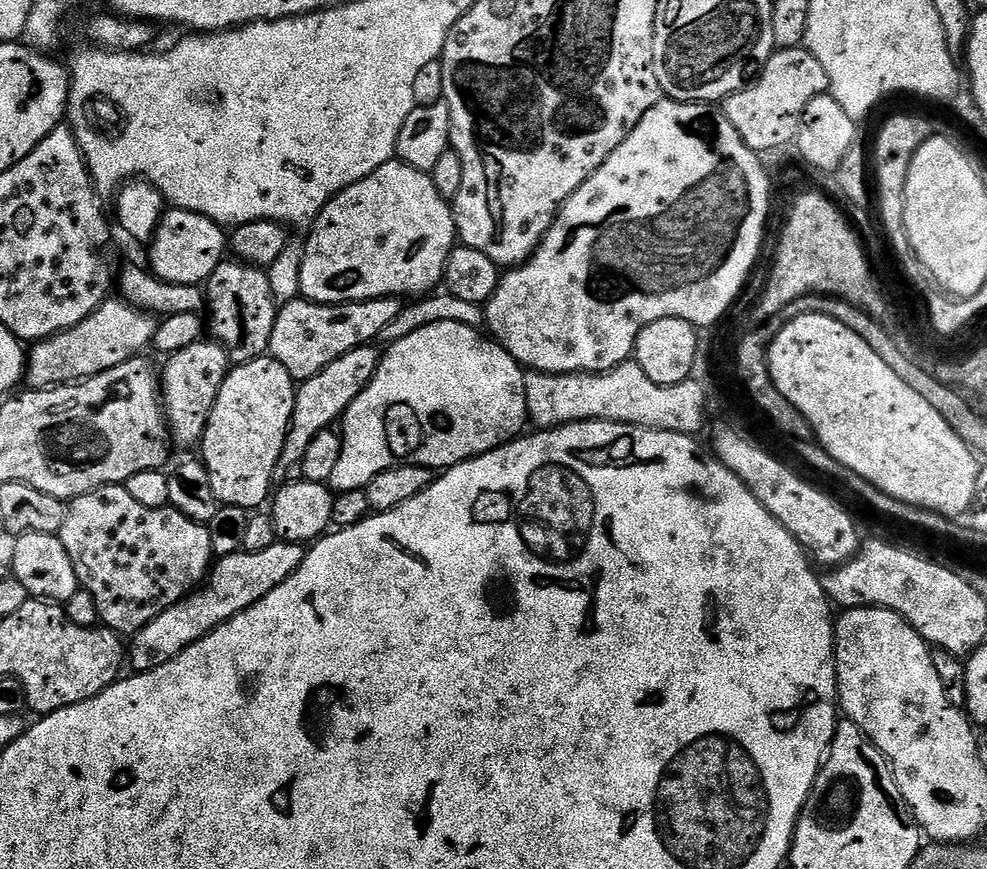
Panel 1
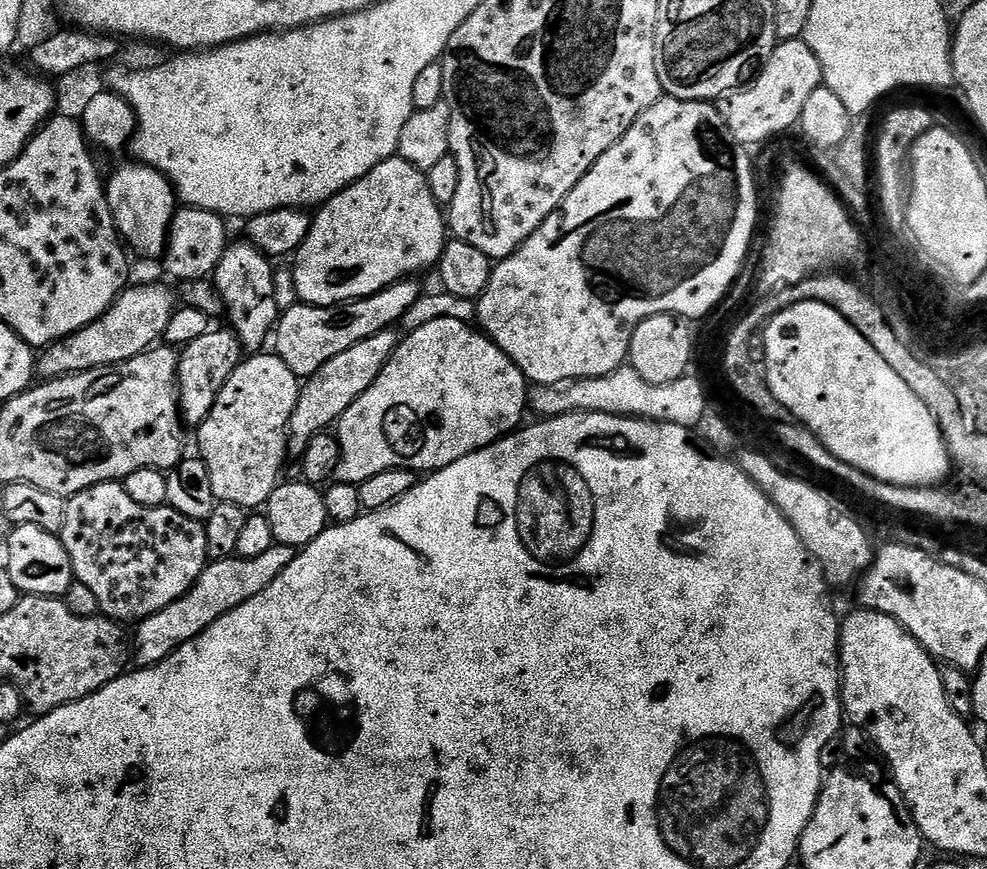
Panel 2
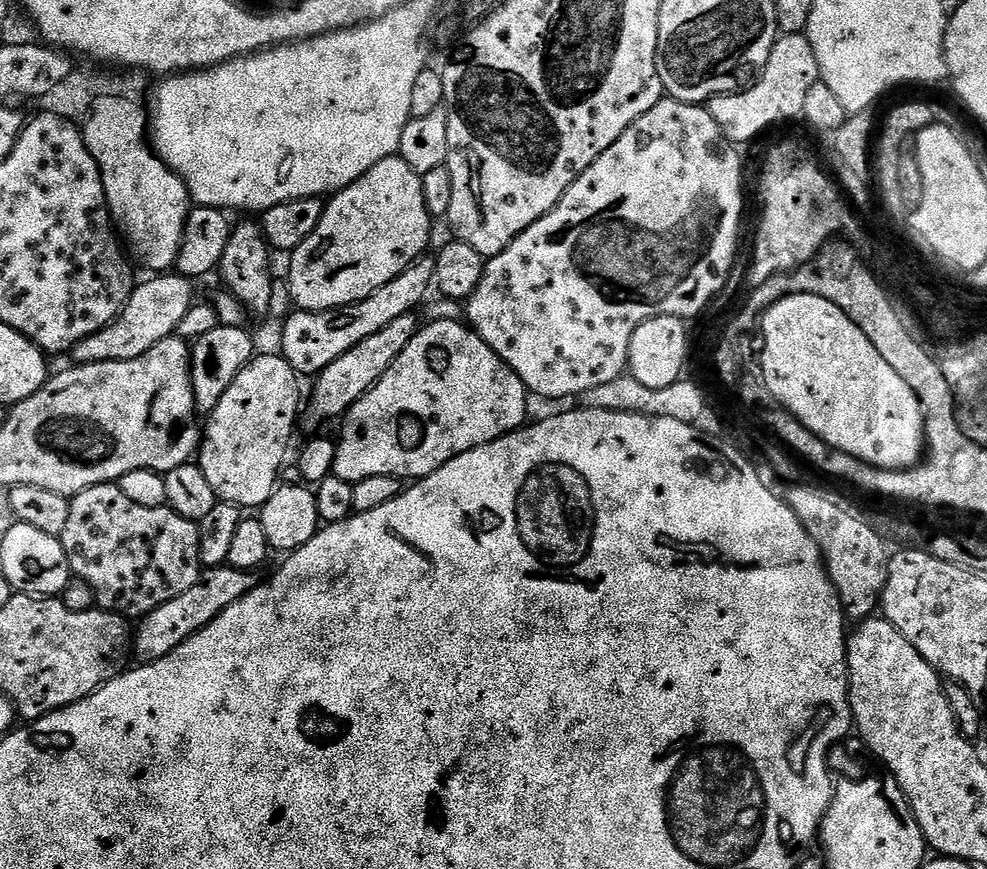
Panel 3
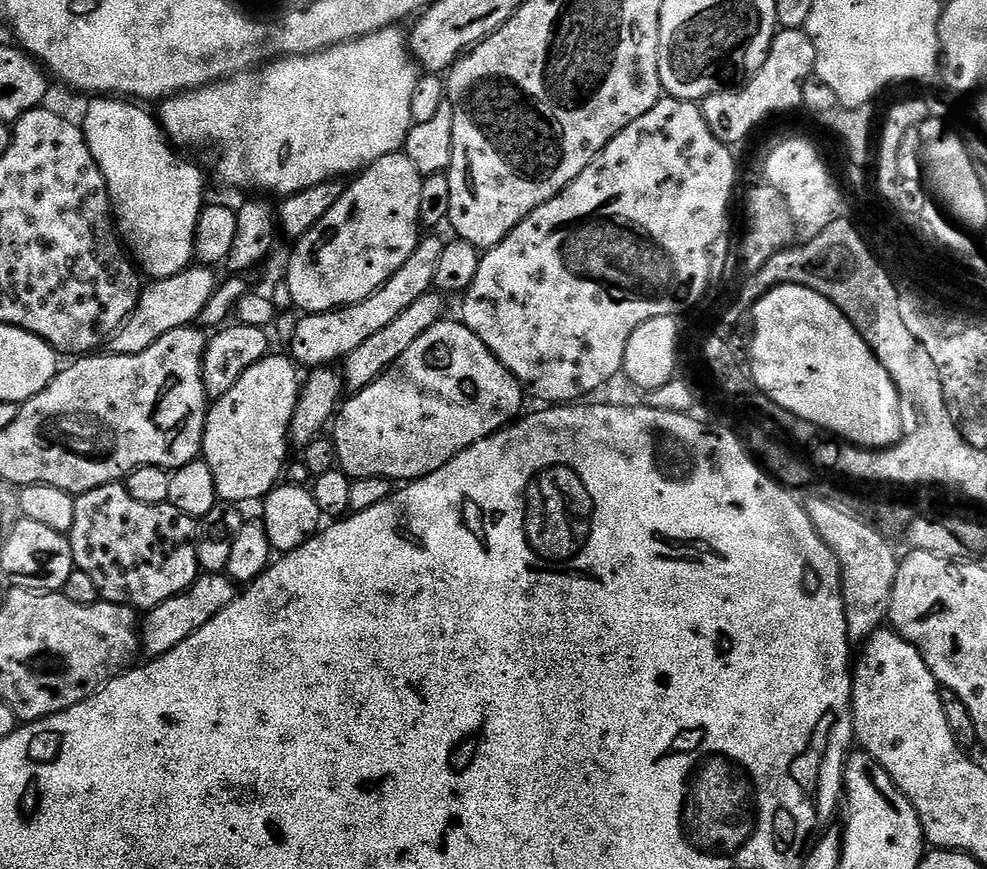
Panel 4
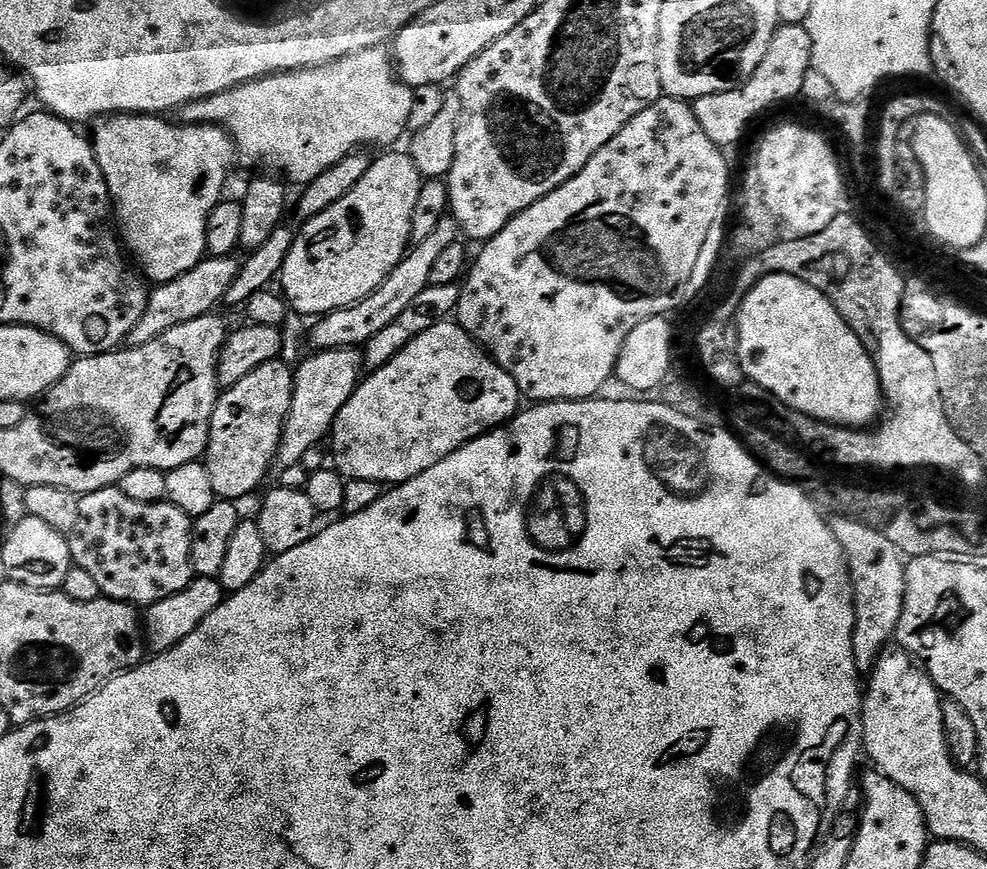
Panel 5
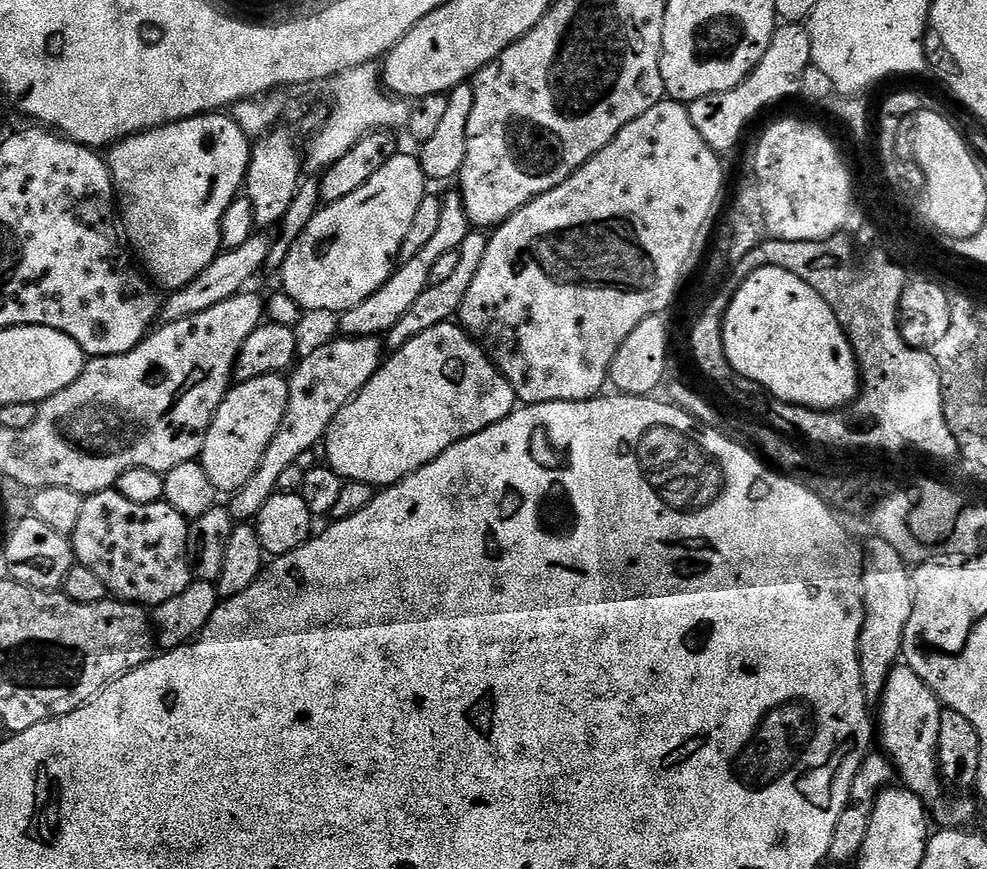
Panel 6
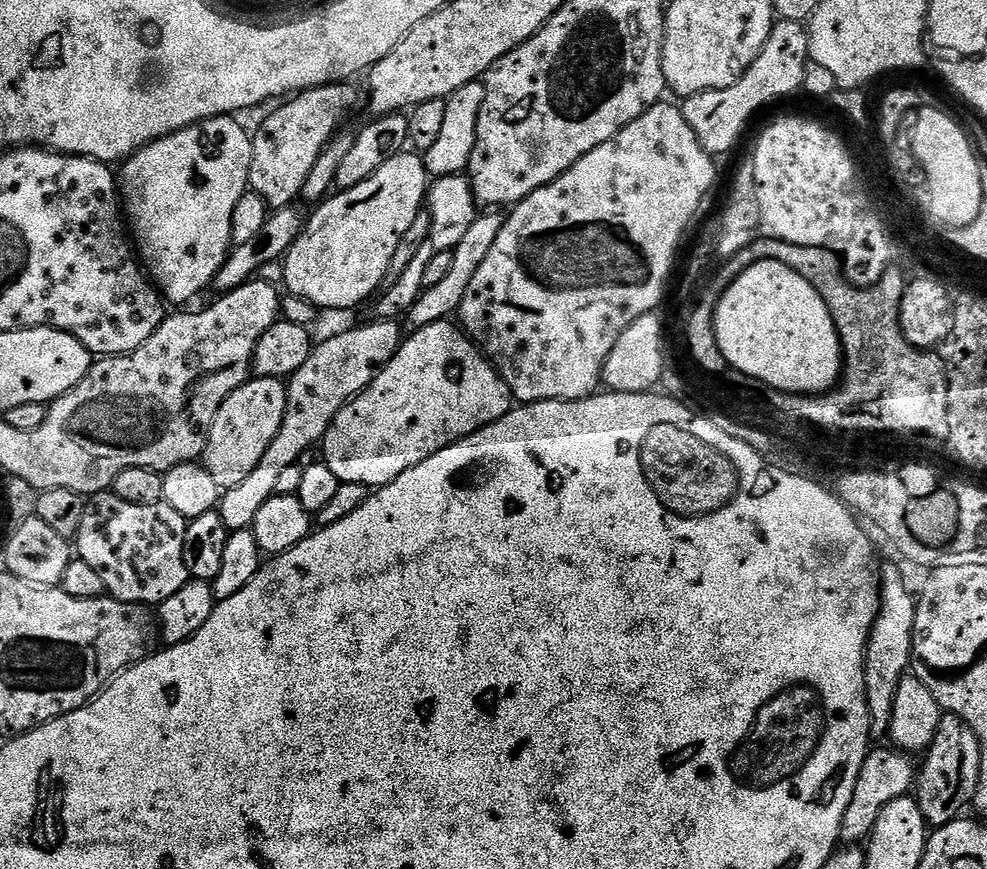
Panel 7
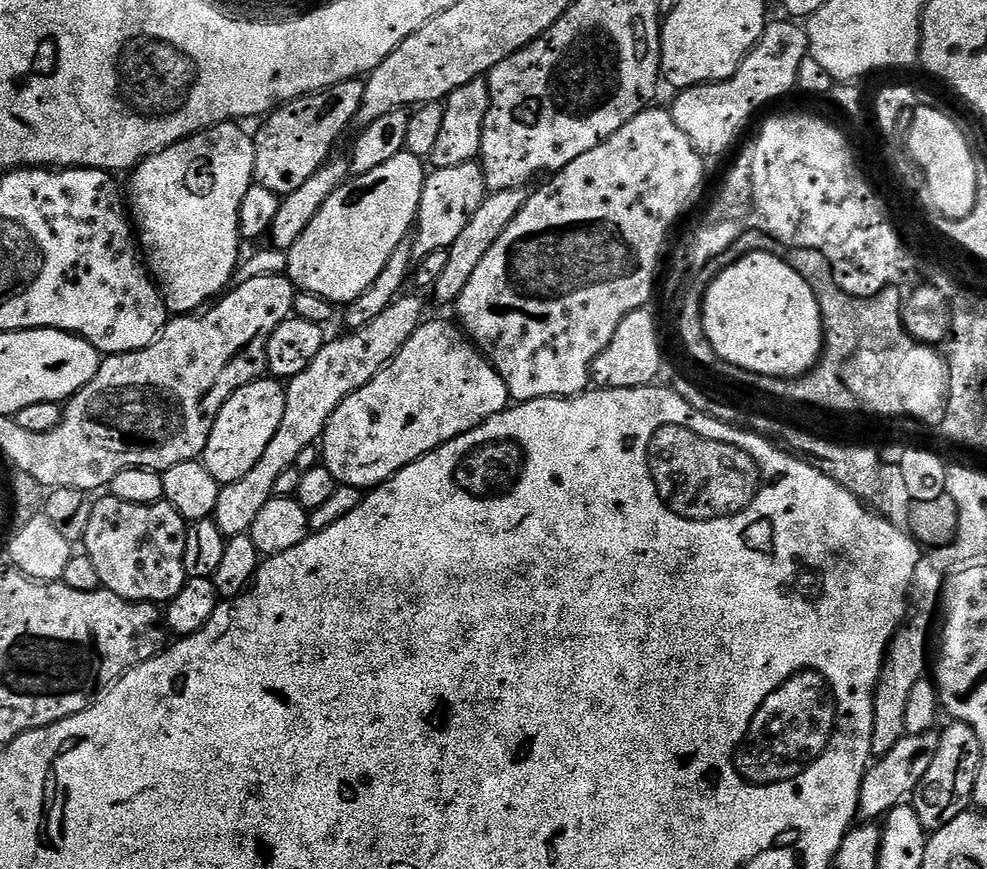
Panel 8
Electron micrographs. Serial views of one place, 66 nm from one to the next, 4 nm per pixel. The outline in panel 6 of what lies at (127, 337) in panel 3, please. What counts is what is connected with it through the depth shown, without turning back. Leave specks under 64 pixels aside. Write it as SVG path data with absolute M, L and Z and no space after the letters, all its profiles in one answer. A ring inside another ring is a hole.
M254 234L242 246L221 251L220 255L194 278L194 282L185 288L177 288L171 293L169 300L162 304L162 316L167 323L173 324L182 318L190 318L194 314L202 314L202 310L210 310L210 306L218 306L218 302L226 302L230 298L241 295L249 287L248 284L268 262L272 249L273 237L268 234ZM248 284L248 285L247 285Z

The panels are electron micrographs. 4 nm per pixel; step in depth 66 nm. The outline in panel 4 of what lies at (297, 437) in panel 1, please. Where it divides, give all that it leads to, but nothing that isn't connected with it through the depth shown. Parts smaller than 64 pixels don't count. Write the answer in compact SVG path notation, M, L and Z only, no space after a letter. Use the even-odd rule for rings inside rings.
M431 292L423 295L418 302L414 302L407 310L402 310L394 321L390 322L385 329L380 330L371 338L366 338L362 346L350 353L345 359L345 368L342 368L342 378L345 385L354 392L364 389L374 381L399 357L402 356L417 341L421 334L425 333L430 326L440 322L447 313L447 301L443 295Z

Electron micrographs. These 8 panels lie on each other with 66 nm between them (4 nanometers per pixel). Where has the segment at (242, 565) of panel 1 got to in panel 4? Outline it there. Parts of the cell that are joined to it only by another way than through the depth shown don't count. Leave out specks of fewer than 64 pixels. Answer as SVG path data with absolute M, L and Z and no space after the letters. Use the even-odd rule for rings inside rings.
M206 572L197 576L188 591L162 602L143 617L140 634L143 655L155 658L174 650L174 646L186 642L190 634L202 630L202 626L206 626L214 614L226 610L237 594L237 585L225 573Z

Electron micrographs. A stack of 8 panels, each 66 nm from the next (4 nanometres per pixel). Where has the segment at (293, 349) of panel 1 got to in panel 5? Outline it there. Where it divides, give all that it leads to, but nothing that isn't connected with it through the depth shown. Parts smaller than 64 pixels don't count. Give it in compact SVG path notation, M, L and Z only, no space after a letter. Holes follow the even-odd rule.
M445 218L438 222L438 230L432 231L428 237L415 245L405 255L403 262L392 271L382 282L377 292L372 292L365 300L360 301L354 308L343 308L337 312L330 312L319 317L312 328L312 348L323 350L325 348L355 348L364 346L368 340L374 338L380 330L390 326L392 322L407 307L411 306L418 294L422 294L430 285L430 270L434 267L435 260L440 257L442 250L457 243L458 229L455 220Z

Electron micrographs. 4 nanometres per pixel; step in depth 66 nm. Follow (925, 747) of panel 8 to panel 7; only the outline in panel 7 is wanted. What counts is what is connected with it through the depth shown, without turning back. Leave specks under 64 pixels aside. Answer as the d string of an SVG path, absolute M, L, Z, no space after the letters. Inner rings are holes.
M873 747L868 757L862 762L862 770L854 786L854 798L850 798L850 806L846 806L846 814L842 816L840 838L845 845L856 846L867 841L872 835L882 810L886 810L890 802L909 795L913 791L918 779L917 765L915 763L912 765L913 757L903 751L888 748Z

